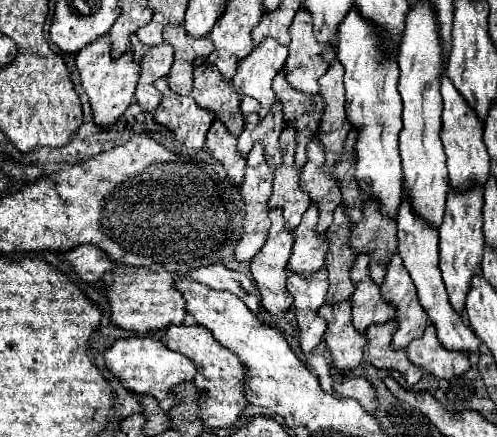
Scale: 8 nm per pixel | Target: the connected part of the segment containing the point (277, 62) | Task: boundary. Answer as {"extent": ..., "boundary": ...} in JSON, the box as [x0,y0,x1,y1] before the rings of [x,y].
{"extent":[233,38,287,118],"boundary":[[[265,38],[243,62],[239,62],[233,76],[233,88],[239,96],[251,96],[259,102],[259,118],[265,118],[271,110],[271,82],[275,74],[285,66],[287,48],[273,38]]]}

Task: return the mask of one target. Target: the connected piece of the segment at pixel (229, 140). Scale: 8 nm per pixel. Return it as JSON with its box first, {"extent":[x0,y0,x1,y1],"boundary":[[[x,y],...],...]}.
{"extent":[205,118,247,186],"boundary":[[[215,118],[209,132],[207,132],[207,142],[205,142],[207,152],[225,166],[227,170],[227,180],[233,186],[239,186],[243,182],[243,170],[247,160],[239,156],[237,152],[237,138],[233,134],[227,134],[227,128]]]}

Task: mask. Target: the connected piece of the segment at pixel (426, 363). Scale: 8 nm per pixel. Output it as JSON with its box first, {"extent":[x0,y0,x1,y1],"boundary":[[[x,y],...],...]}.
{"extent":[407,324,469,378],"boundary":[[[429,324],[425,334],[411,342],[407,348],[407,358],[411,364],[429,372],[435,378],[453,378],[469,370],[467,354],[447,354],[439,340],[435,338],[435,328]]]}

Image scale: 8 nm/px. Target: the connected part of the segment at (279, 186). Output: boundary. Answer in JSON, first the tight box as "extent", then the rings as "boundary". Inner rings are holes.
{"extent":[269,130,311,230],"boundary":[[[283,130],[281,138],[281,148],[283,148],[283,164],[275,170],[273,178],[273,194],[269,198],[269,208],[283,208],[283,220],[285,220],[285,230],[293,230],[299,226],[303,212],[309,208],[311,200],[307,194],[299,190],[299,172],[295,170],[293,156],[295,156],[295,130]]]}

